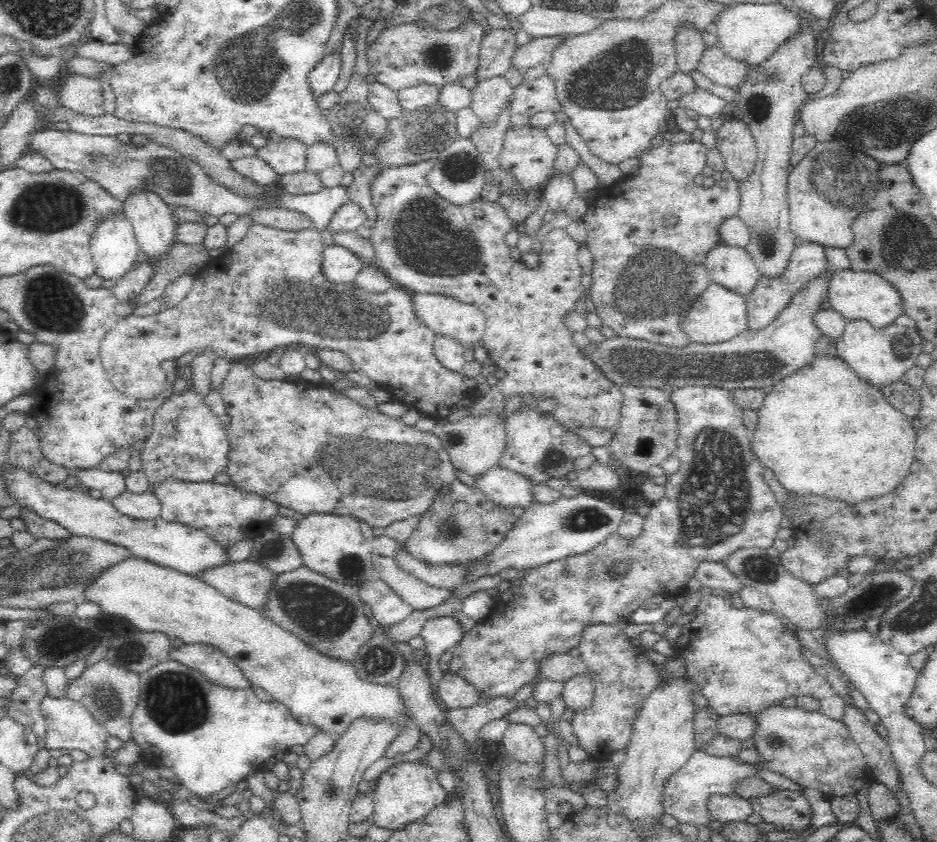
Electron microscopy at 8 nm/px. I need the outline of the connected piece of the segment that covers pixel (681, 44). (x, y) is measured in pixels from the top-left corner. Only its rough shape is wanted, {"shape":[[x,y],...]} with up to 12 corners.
{"shape":[[692,28],[675,40],[677,72],[697,69],[705,44]]}

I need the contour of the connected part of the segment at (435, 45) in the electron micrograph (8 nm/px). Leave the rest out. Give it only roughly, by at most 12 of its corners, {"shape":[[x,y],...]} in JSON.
{"shape":[[384,29],[370,79],[396,92],[473,76],[484,34]]}

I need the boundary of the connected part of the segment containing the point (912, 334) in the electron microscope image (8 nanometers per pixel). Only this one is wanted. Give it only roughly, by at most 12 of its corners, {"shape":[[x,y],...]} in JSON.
{"shape":[[846,322],[837,354],[883,387],[916,365],[921,336],[894,323]]}

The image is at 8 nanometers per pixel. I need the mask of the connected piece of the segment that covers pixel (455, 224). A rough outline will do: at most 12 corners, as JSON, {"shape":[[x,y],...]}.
{"shape":[[431,160],[372,183],[373,265],[484,313],[505,390],[614,428],[623,392],[574,341],[580,244],[517,261],[504,209],[457,207]]}

